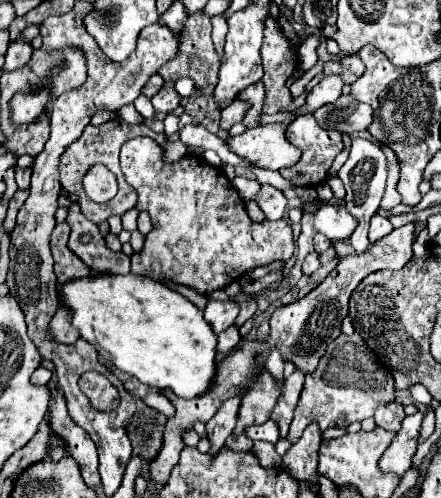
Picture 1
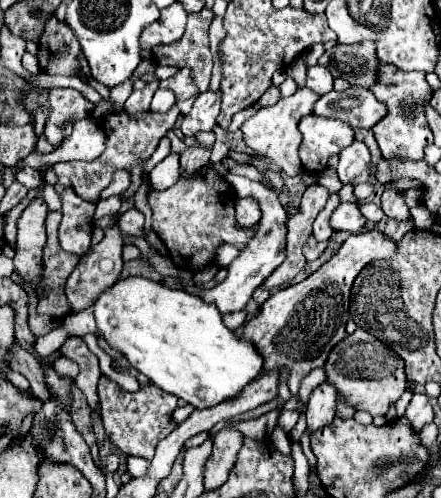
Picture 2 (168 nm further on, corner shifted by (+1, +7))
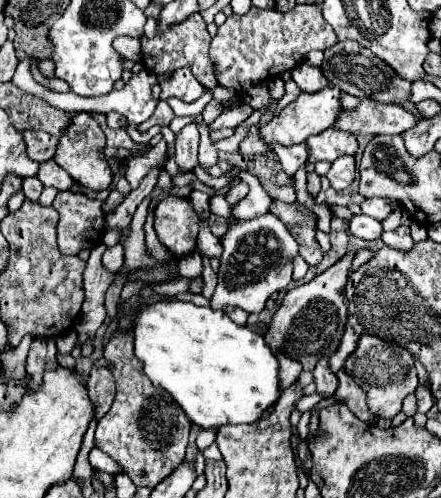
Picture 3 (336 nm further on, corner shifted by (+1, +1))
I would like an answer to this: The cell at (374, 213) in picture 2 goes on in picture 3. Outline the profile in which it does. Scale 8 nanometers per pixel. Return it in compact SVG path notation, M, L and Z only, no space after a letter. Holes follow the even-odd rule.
M378 197L366 199L366 201L360 205L360 209L362 209L364 215L370 215L370 217L374 217L374 219L378 219L378 221L386 219L386 217L390 215L390 211L392 211L390 205L388 205L388 201L386 201L386 199L378 199Z

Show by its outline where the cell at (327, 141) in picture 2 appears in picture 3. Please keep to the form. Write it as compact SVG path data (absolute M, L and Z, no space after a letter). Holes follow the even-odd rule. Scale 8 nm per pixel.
M334 127L308 137L308 163L318 161L336 161L340 155L356 155L358 143L356 137Z

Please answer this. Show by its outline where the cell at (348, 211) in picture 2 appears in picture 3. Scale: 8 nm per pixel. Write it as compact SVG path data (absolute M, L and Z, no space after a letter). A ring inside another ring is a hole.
M354 215L350 221L350 233L360 239L374 241L382 235L382 227L380 227L380 221L370 219L368 215Z

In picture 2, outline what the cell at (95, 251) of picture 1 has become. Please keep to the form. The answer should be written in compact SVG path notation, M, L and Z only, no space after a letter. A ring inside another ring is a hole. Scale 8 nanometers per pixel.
M56 183L54 187L62 199L62 215L64 215L58 227L60 245L68 253L84 255L90 249L96 203L78 197L72 191L72 187L62 187L60 183Z

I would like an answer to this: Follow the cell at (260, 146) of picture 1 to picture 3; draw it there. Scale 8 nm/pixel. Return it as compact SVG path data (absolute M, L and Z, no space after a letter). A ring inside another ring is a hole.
M326 87L318 93L300 93L296 101L292 101L290 105L286 105L280 115L274 115L270 123L266 123L264 127L260 127L260 137L262 141L274 149L274 143L284 145L284 147L292 147L298 145L302 141L306 141L310 135L316 135L328 127L334 125L334 119L340 111L340 91L338 87Z

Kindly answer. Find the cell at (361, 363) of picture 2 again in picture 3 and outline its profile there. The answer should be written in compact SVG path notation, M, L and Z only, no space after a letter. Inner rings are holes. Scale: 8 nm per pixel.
M360 335L358 347L354 353L348 355L344 361L344 371L364 389L368 395L368 409L382 419L394 419L394 415L402 409L402 399L408 393L414 393L418 387L414 359L408 355L406 349L398 347L396 343L378 339L374 335Z

